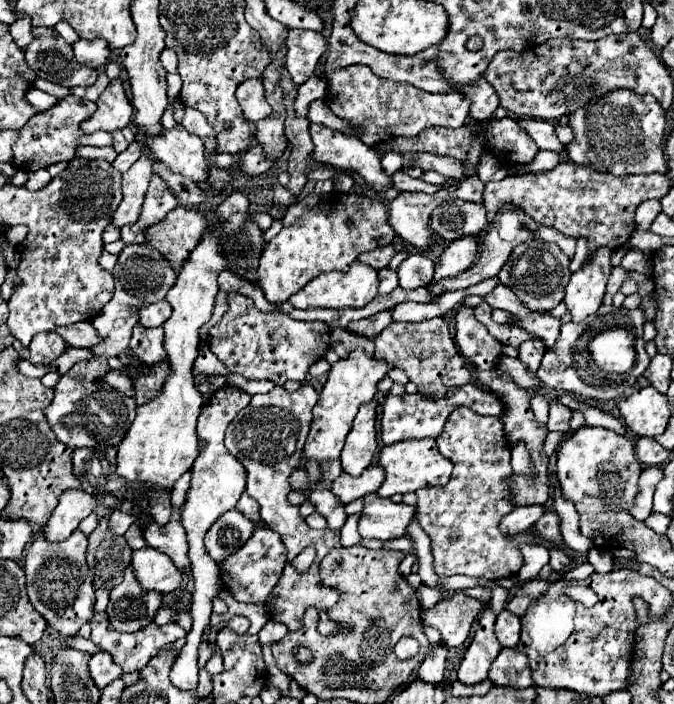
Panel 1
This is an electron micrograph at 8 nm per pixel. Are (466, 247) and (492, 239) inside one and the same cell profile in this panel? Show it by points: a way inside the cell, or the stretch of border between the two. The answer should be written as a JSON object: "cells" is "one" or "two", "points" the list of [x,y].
{"cells":"two","points":[[433,282],[439,283],[443,280],[449,280],[460,276],[460,273],[468,270],[477,260],[479,237]]}

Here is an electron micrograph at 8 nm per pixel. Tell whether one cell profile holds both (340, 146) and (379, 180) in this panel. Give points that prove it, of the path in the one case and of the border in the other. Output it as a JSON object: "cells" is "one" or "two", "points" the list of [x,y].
{"cells":"one","points":[[364,158]]}

